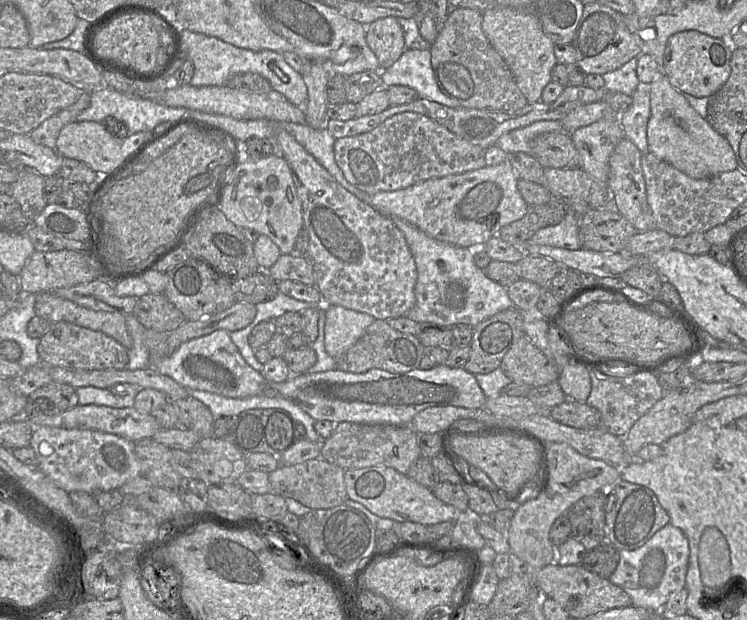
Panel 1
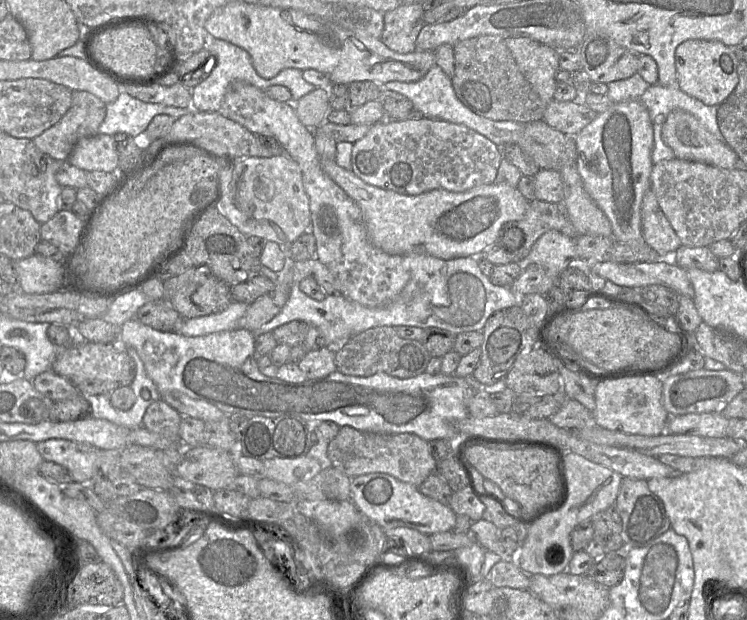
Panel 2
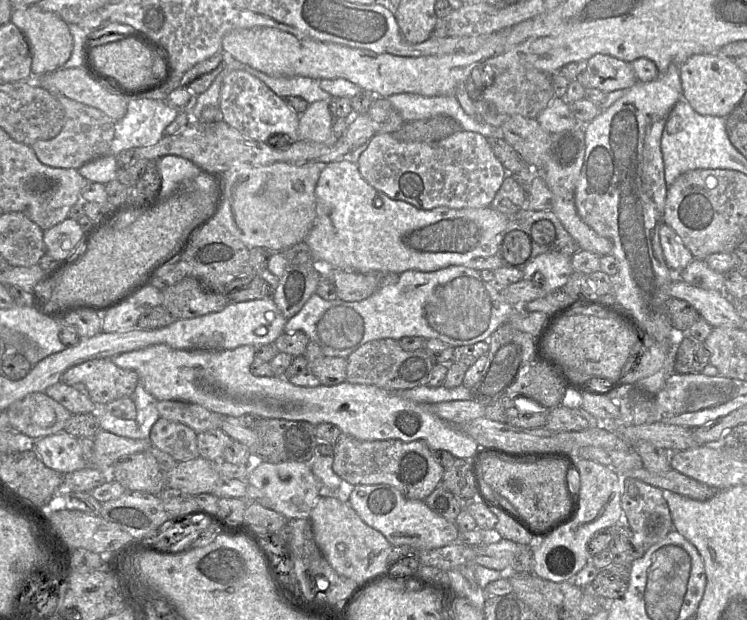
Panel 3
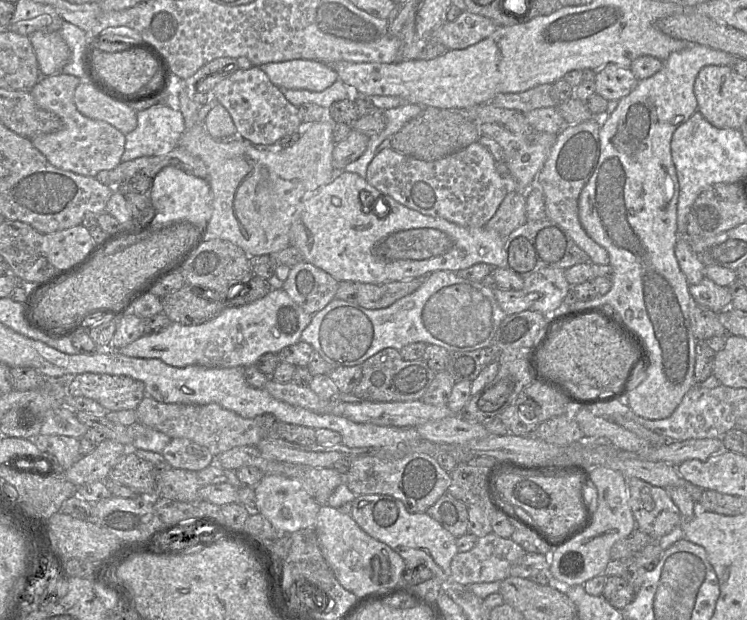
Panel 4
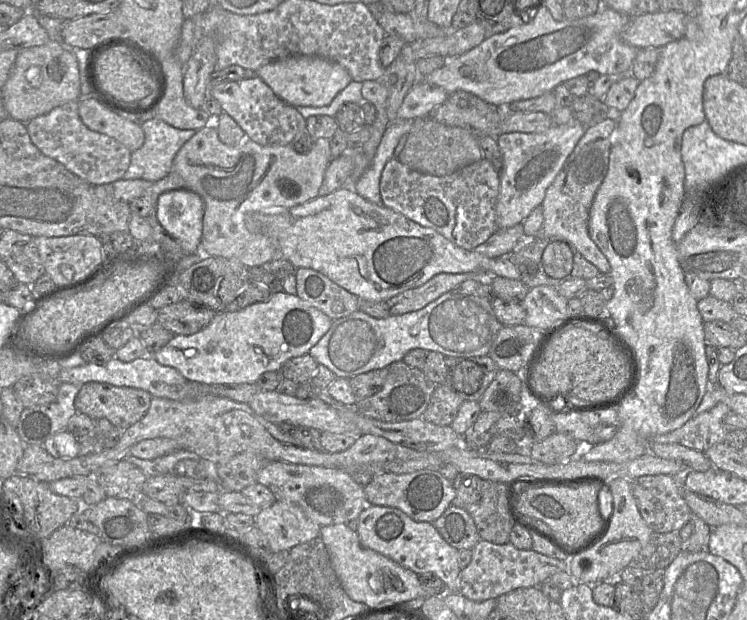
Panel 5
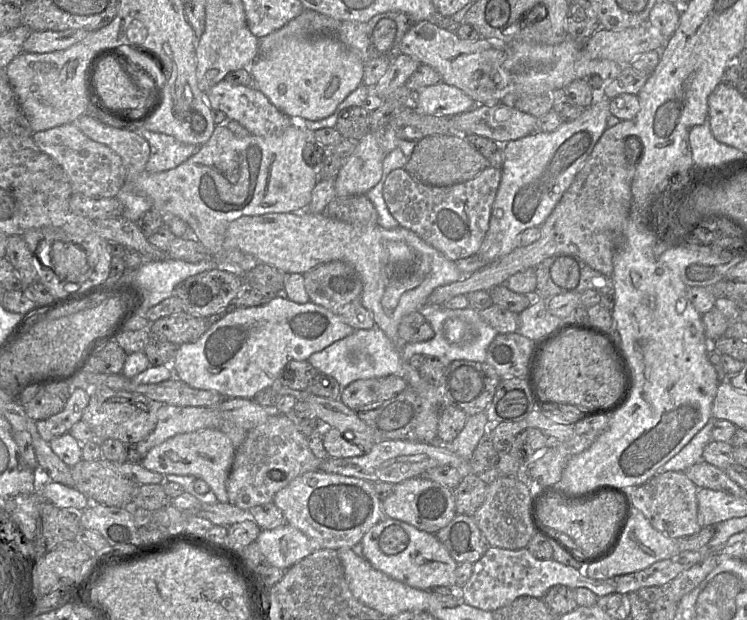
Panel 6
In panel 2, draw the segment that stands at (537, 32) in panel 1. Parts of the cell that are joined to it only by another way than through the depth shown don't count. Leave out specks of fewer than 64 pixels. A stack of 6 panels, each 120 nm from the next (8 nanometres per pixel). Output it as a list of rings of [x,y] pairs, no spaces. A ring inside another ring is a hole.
[[[508,37],[504,42],[522,74],[548,105],[553,99],[557,84],[555,80],[559,70],[557,49],[527,37]]]

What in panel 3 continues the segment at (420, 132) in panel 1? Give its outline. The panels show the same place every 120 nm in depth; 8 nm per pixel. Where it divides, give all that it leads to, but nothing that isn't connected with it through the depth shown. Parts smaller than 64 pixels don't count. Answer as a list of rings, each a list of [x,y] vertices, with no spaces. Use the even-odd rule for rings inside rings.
[[[461,130],[436,142],[401,142],[392,133],[376,133],[368,142],[357,163],[361,176],[375,189],[393,200],[431,210],[440,206],[451,209],[486,208],[501,187],[507,171],[493,153],[487,138],[479,133]]]

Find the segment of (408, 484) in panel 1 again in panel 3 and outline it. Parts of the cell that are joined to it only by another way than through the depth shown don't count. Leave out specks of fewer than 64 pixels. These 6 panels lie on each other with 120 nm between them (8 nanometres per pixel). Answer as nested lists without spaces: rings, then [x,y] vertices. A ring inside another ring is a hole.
[[[387,484],[356,485],[349,489],[349,505],[370,527],[379,531],[391,546],[409,545],[417,550],[430,550],[458,543],[459,530],[433,512],[422,500],[409,499]]]

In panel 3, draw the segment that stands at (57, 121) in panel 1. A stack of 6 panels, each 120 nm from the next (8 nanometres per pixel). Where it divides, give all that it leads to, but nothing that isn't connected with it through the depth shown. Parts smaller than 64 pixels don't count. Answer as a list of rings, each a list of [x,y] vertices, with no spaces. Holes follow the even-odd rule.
[[[55,93],[54,96],[64,109],[64,125],[56,137],[38,140],[31,146],[37,158],[50,167],[79,169],[94,159],[110,154],[115,121],[102,111],[72,100],[62,93]]]

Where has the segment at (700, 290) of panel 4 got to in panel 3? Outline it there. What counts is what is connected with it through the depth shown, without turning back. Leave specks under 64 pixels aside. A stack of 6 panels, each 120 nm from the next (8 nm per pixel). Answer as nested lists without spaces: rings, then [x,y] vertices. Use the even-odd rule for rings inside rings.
[[[694,258],[681,272],[675,272],[676,279],[705,290],[725,293],[723,274],[711,269],[704,259]]]

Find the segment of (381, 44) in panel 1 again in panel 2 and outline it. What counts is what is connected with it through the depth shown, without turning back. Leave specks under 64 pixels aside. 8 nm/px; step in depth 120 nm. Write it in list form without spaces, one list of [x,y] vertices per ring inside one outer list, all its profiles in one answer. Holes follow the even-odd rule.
[[[421,3],[401,5],[384,12],[384,28],[380,40],[392,51],[407,54],[415,51],[423,23]]]

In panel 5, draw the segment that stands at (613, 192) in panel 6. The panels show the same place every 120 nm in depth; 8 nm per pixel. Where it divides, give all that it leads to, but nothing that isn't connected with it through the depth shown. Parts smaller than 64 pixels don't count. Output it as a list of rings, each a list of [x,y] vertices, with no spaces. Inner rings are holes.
[[[605,119],[586,126],[586,131],[567,158],[563,168],[547,188],[542,202],[543,224],[538,238],[561,238],[571,242],[576,250],[601,273],[610,273],[608,259],[601,252],[588,232],[589,212],[598,188],[603,182],[609,166],[610,136],[616,120]],[[440,273],[420,287],[407,290],[386,301],[391,316],[414,312],[424,308],[444,293],[458,288],[464,281],[484,281],[486,273]]]

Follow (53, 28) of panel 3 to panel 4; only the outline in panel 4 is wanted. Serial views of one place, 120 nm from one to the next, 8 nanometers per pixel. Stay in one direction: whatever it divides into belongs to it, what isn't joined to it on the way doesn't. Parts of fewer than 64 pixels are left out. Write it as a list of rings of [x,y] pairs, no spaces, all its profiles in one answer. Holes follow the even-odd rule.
[[[38,30],[28,37],[37,59],[41,77],[62,72],[71,53],[59,31]]]

